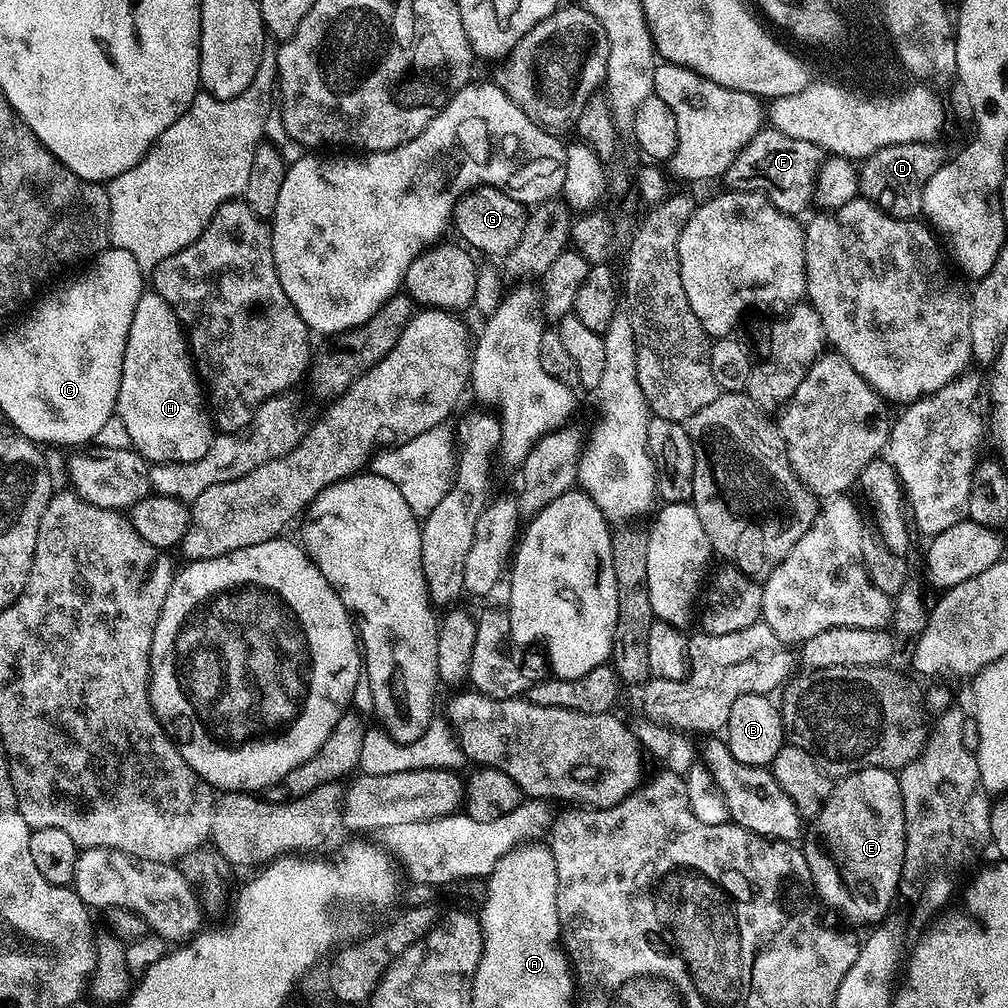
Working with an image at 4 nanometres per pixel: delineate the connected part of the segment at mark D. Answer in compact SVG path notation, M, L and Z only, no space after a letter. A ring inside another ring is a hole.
M940 142L891 144L869 156L859 167L859 195L899 220L919 217L924 210L922 194L926 182L930 182L930 178L934 178L936 171L949 159L950 152Z

